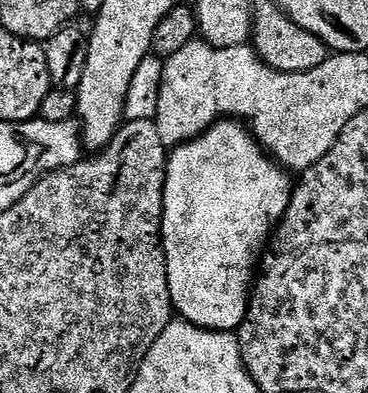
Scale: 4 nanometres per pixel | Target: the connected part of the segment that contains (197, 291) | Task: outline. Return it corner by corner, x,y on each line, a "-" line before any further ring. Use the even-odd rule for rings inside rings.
219,119
203,135
169,152
162,248
166,254
170,300
181,318
209,331
237,332
250,306
256,268
290,204
292,179
289,177
287,168
267,154
249,126
237,119

